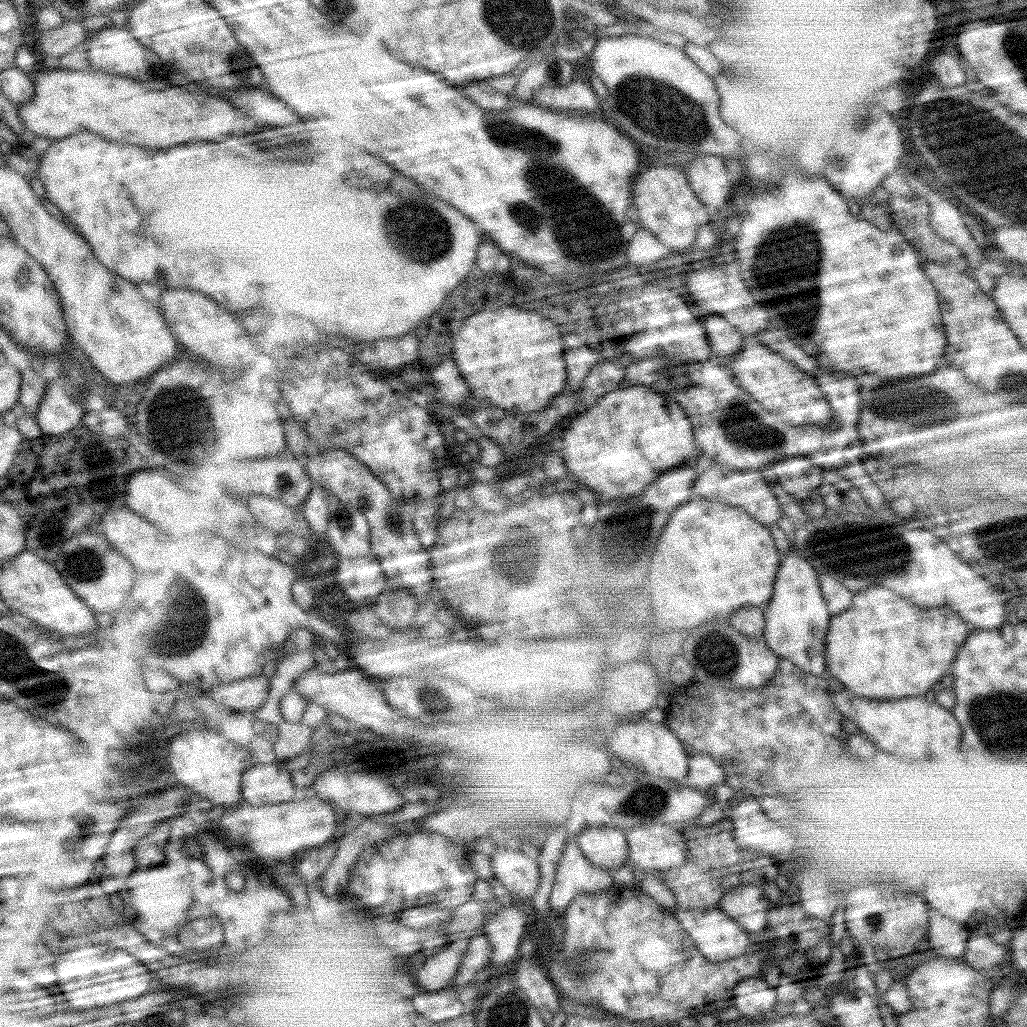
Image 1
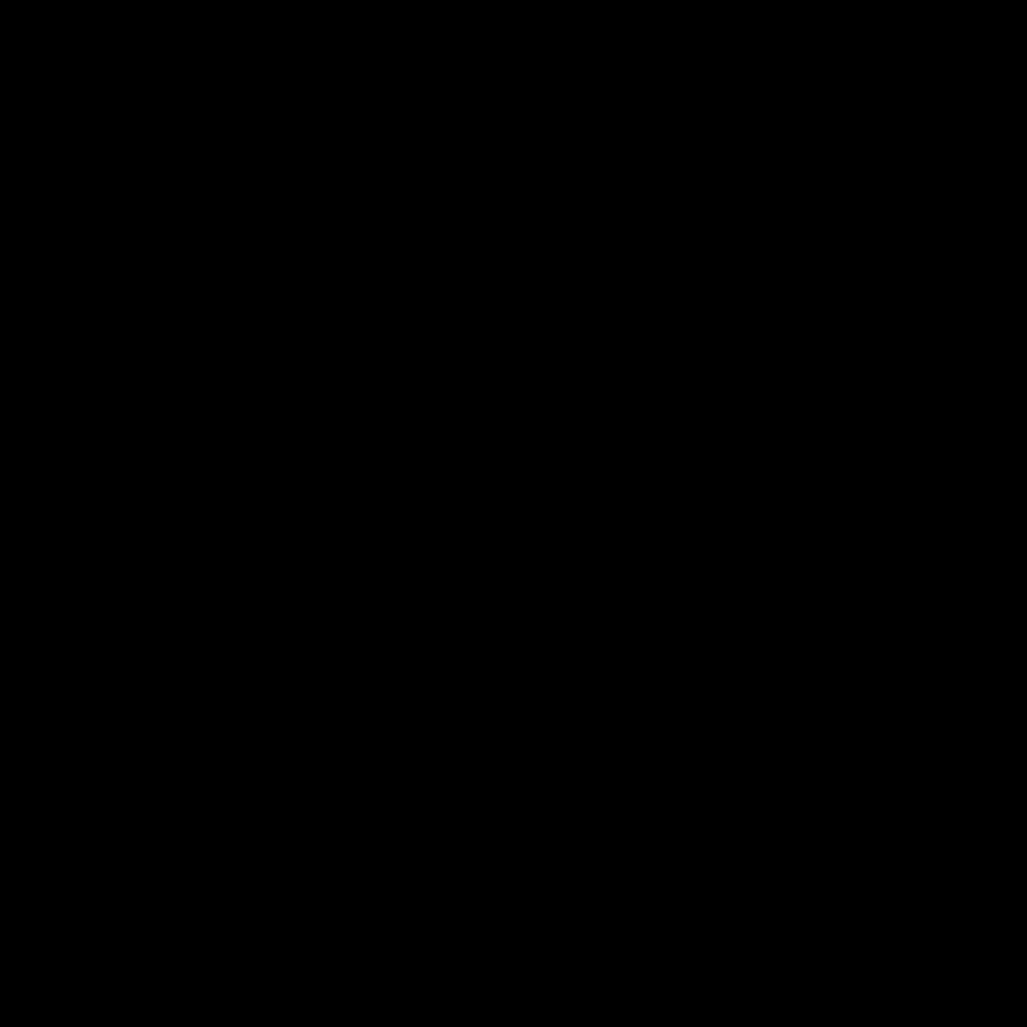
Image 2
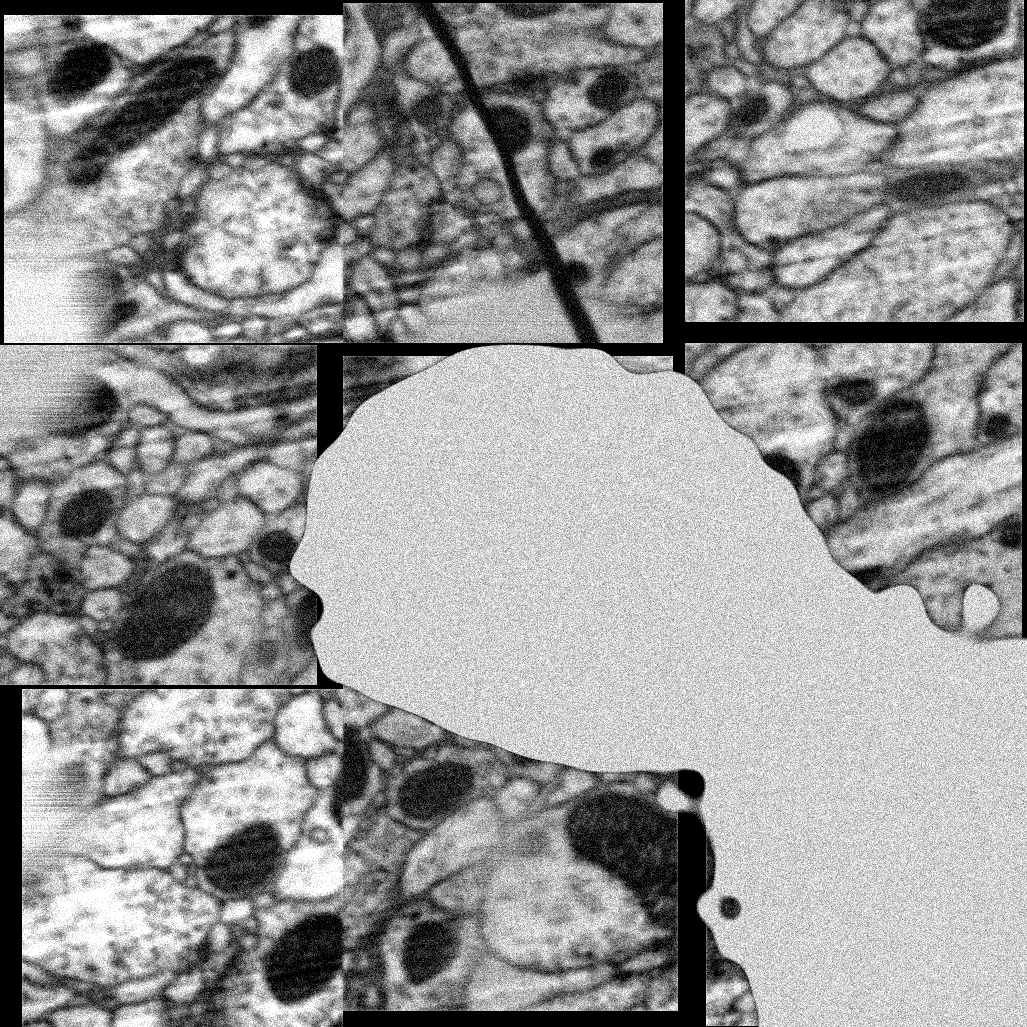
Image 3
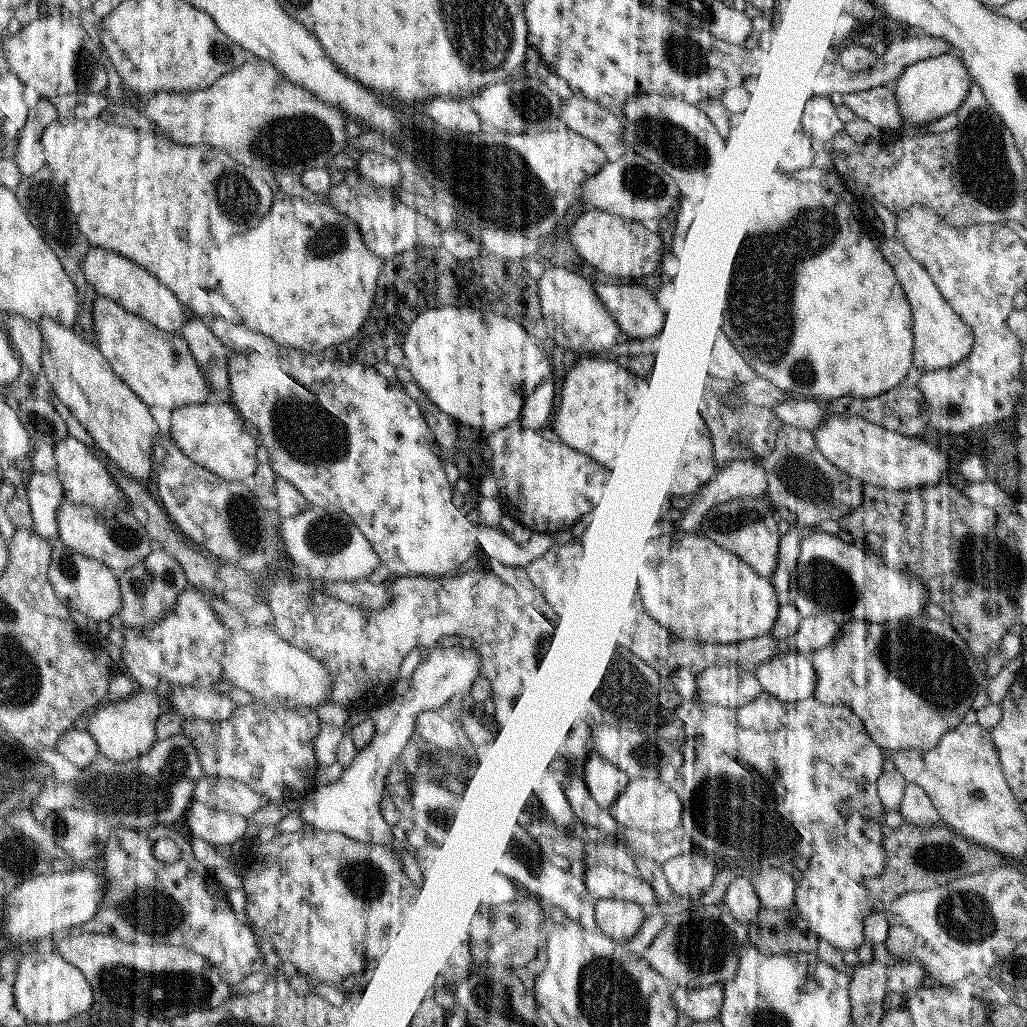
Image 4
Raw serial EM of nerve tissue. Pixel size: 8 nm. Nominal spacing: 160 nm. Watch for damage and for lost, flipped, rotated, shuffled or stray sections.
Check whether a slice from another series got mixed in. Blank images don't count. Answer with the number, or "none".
none

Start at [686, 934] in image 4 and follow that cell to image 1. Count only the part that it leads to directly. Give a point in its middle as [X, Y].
[716, 866]

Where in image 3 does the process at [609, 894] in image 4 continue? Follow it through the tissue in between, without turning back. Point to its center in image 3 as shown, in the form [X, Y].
[190, 445]

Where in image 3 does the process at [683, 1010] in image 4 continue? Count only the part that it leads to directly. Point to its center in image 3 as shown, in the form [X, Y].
[28, 505]

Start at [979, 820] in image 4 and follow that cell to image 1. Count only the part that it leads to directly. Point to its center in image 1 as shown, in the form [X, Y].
[924, 733]

